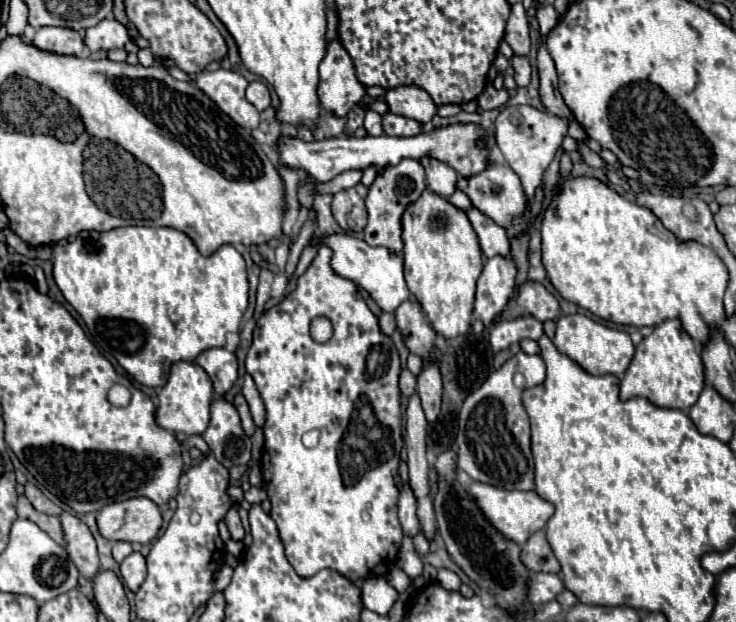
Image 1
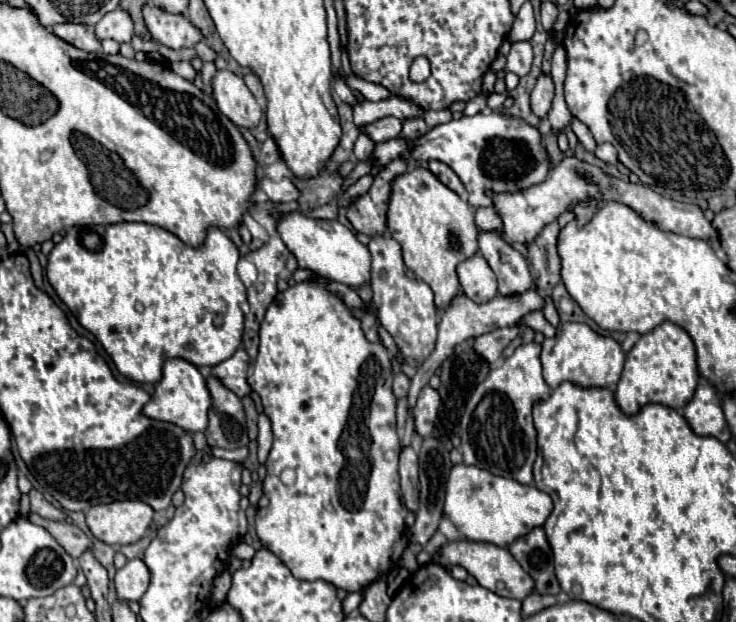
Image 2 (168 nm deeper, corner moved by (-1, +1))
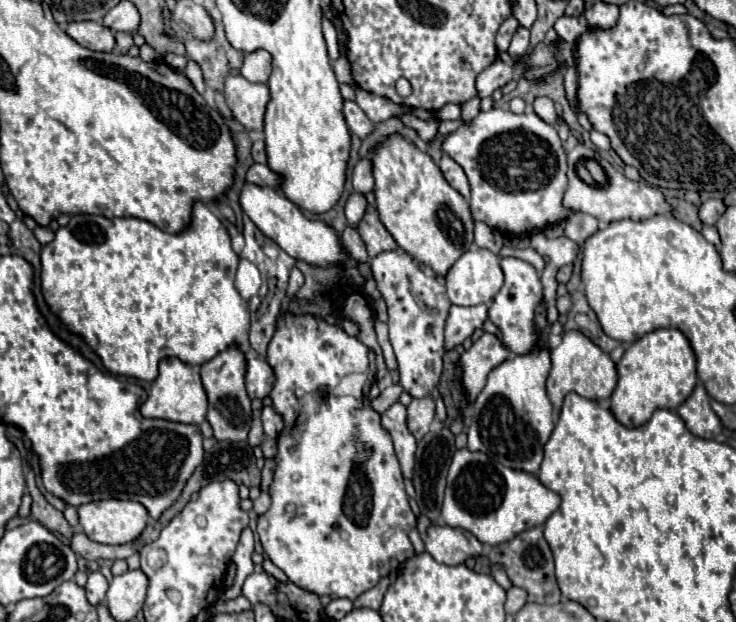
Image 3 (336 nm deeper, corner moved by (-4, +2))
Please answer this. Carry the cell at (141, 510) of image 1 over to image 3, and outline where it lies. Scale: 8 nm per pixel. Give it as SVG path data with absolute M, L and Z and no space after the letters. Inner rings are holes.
M98 500L78 508L86 536L100 544L130 544L148 522L148 510L132 500Z

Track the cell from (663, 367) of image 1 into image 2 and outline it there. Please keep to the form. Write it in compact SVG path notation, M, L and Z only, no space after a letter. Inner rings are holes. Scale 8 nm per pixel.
M665 321L661 327L655 327L651 333L639 337L633 349L625 357L625 367L621 379L615 387L615 401L625 415L639 413L647 403L661 403L675 411L691 401L699 381L695 345L691 337L679 325Z

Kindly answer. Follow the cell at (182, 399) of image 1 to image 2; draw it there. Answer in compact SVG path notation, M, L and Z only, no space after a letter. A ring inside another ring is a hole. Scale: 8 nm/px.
M167 359L163 365L163 377L155 385L155 393L151 401L143 407L143 413L157 421L175 423L185 431L205 431L209 407L211 407L211 395L199 369L187 363L185 359Z

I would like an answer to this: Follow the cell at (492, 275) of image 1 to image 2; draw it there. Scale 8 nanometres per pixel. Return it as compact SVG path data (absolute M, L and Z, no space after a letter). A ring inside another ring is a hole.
M475 253L457 265L457 279L461 293L477 303L491 301L497 295L497 277L481 253Z

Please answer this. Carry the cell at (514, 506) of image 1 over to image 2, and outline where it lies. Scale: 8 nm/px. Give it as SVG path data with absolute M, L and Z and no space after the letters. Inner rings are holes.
M459 463L451 467L443 513L455 523L457 531L471 541L485 541L497 547L507 547L531 529L543 527L551 511L551 497L539 491L535 485L521 485L513 479L497 477L487 469L477 469L475 465Z

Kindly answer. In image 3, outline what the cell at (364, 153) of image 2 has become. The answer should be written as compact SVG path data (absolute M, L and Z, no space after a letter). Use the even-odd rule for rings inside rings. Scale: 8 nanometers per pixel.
M362 158L352 172L352 184L356 192L364 192L368 194L374 188L374 176L372 176L372 160L370 158Z

